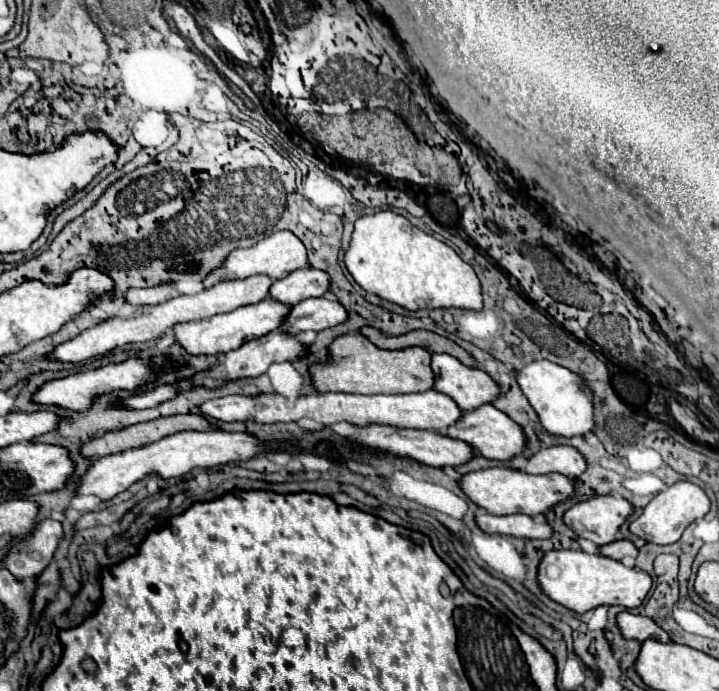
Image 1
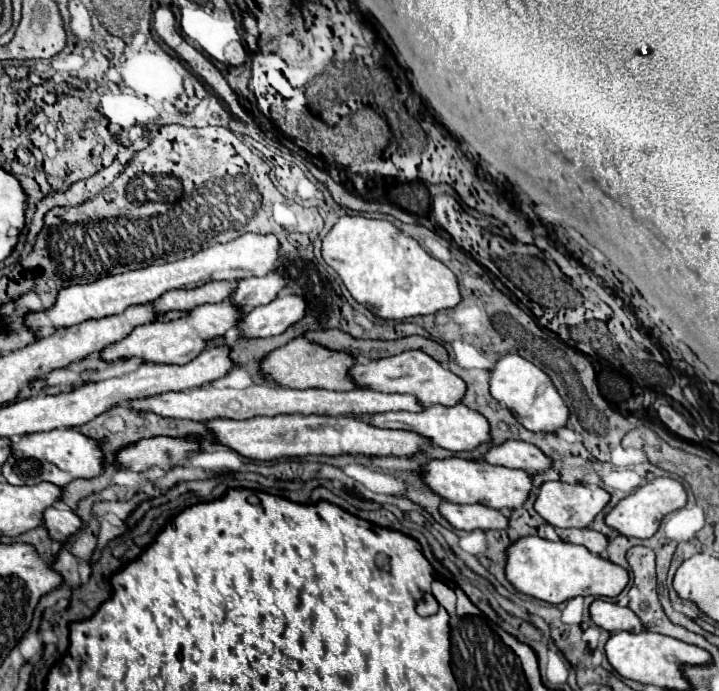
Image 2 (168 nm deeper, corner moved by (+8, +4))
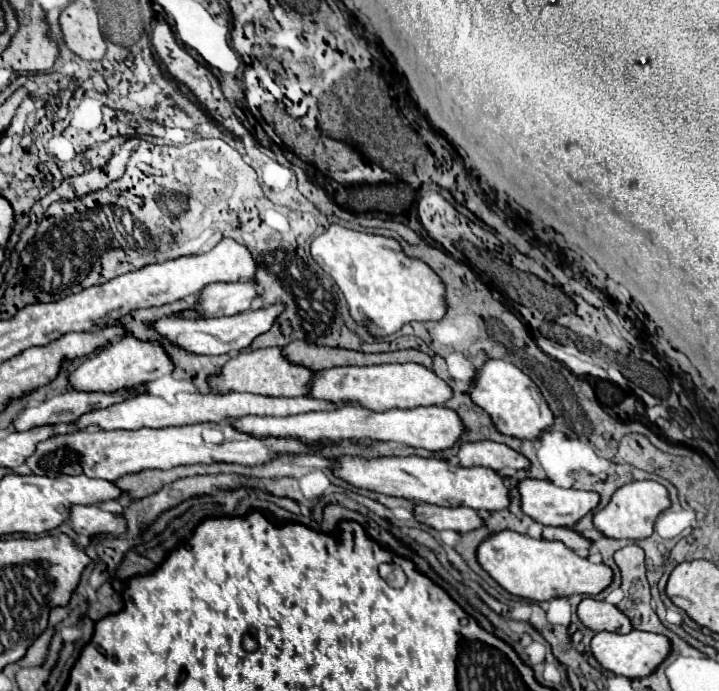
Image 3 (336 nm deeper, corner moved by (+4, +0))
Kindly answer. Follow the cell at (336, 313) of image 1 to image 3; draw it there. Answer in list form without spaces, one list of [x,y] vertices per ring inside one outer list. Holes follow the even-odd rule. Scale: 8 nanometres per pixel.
[[[274,304],[268,308],[246,310],[246,312],[240,312],[234,316],[224,316],[224,318],[208,318],[208,320],[204,318],[204,322],[192,322],[186,318],[164,316],[164,318],[154,320],[150,324],[150,328],[154,328],[162,338],[170,340],[172,344],[176,344],[192,354],[228,354],[228,352],[238,352],[238,350],[250,346],[250,342],[256,336],[270,330],[270,326],[274,324],[274,320],[278,318],[278,314],[282,310],[284,310],[284,304]]]

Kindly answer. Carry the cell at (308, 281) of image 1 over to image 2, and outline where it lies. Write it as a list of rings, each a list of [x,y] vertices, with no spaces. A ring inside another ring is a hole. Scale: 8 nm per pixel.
[[[272,272],[260,278],[246,278],[244,282],[236,282],[236,294],[230,300],[244,312],[250,312],[260,304],[272,302],[284,288],[286,288],[284,276]]]

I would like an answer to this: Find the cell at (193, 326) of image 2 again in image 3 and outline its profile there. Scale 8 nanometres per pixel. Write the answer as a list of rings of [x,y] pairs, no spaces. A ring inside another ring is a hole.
[[[132,336],[120,338],[112,344],[108,344],[104,350],[100,350],[96,356],[84,360],[74,372],[68,374],[68,384],[72,390],[78,392],[116,392],[116,390],[132,390],[138,388],[150,380],[156,380],[164,374],[172,372],[172,362],[166,356],[164,348],[158,342],[142,342]]]

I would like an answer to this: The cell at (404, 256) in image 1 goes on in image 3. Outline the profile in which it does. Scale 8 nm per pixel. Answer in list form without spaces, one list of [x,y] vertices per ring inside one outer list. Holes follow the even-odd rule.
[[[332,224],[312,240],[310,256],[342,290],[354,322],[364,326],[374,338],[390,336],[408,322],[440,320],[446,314],[444,286],[440,286],[438,274],[432,274],[424,262],[408,258],[392,238]]]

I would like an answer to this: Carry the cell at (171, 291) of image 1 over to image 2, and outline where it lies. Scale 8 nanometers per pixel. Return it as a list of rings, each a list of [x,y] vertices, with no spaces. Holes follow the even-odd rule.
[[[244,234],[232,242],[226,244],[216,244],[212,248],[200,250],[198,254],[170,262],[170,264],[160,264],[160,266],[148,266],[142,270],[126,272],[126,274],[116,274],[116,276],[106,276],[100,278],[92,284],[84,286],[70,286],[60,290],[58,302],[50,310],[40,310],[30,316],[26,316],[26,324],[32,332],[42,330],[42,328],[68,328],[74,324],[80,324],[90,318],[102,318],[102,316],[112,316],[112,314],[122,314],[128,306],[134,304],[148,304],[156,300],[160,294],[166,290],[192,290],[198,288],[210,280],[242,280],[250,276],[264,276],[276,270],[276,262],[280,258],[280,240],[274,234]]]

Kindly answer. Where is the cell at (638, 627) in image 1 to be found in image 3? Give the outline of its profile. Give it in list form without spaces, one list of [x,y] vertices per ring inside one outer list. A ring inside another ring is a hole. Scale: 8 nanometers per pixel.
[[[584,598],[578,608],[576,614],[580,618],[580,622],[594,630],[594,632],[618,632],[618,634],[628,634],[632,630],[632,624],[628,620],[626,614],[622,614],[614,604],[608,604],[604,600],[594,600],[594,598]]]

